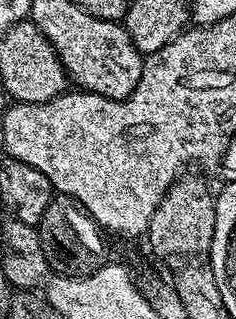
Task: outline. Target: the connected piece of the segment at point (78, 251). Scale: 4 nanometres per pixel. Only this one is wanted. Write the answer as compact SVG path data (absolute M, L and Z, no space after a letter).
M60 193L54 194L37 228L44 255L48 257L50 268L56 274L81 278L93 275L104 266L107 256L101 239L102 232L82 203L75 201L73 197Z

